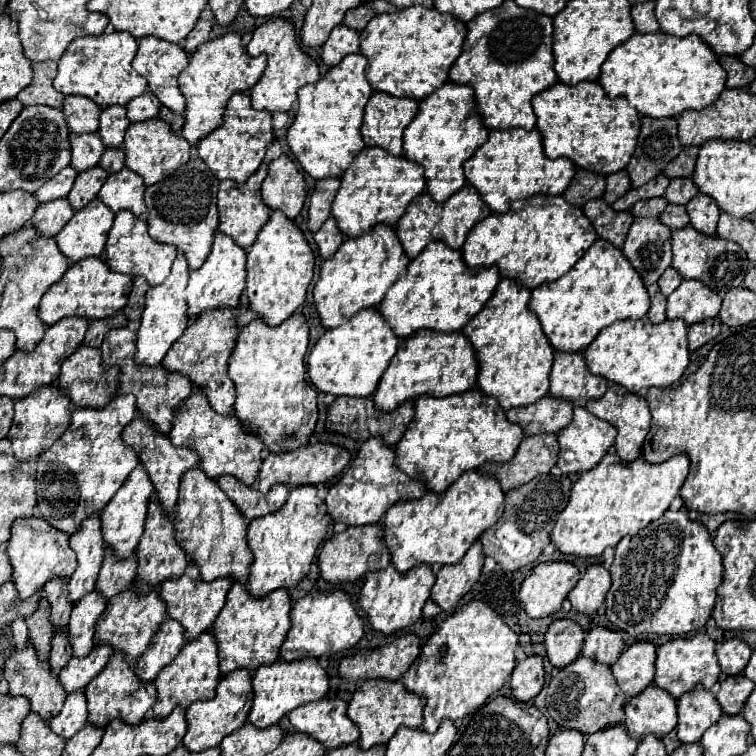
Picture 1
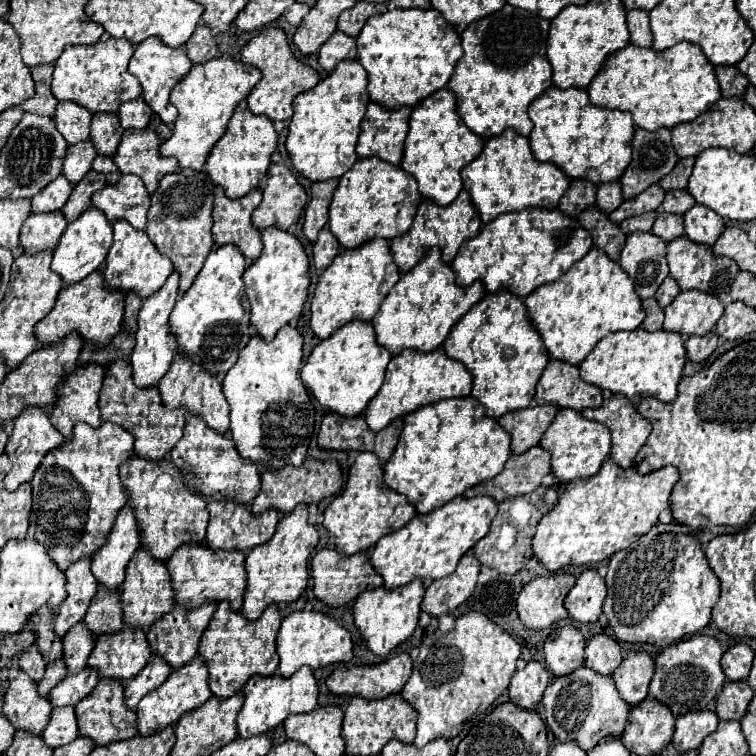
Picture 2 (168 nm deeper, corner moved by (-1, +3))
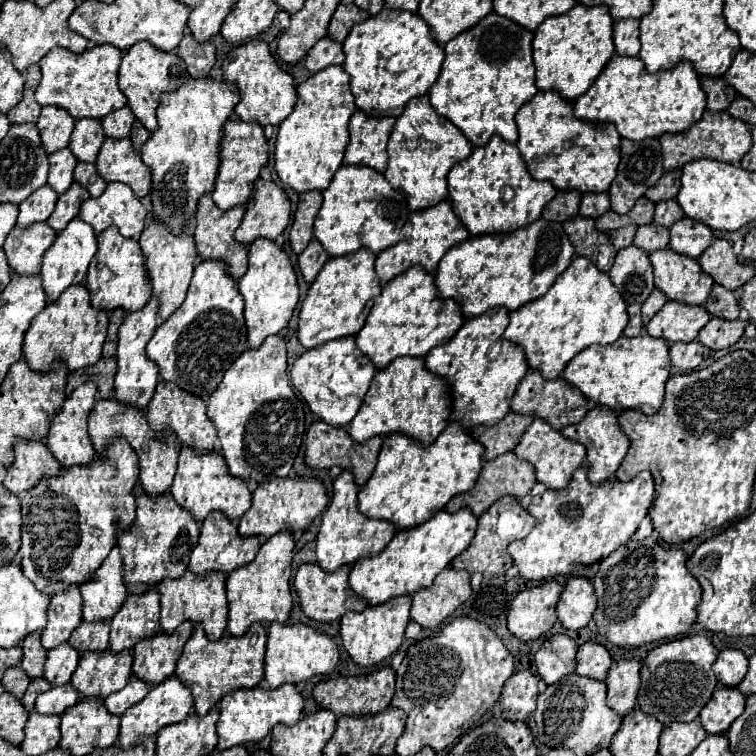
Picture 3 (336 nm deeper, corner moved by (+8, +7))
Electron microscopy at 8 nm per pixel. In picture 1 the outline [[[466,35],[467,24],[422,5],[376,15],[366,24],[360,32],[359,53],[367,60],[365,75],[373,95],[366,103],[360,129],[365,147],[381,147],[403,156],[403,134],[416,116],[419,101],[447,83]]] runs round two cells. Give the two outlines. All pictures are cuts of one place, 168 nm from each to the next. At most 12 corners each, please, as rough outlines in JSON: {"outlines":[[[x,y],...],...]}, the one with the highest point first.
{"outlines":[[[412,5],[360,32],[373,92],[420,101],[449,80],[467,24]],[[373,92],[360,134],[365,147],[403,156],[419,102]]]}

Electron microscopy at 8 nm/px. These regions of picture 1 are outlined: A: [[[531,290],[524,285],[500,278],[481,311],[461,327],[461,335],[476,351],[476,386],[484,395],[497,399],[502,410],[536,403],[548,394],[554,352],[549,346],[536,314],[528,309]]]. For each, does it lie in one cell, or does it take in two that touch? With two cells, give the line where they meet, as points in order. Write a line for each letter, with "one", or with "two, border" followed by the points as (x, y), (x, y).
A: one

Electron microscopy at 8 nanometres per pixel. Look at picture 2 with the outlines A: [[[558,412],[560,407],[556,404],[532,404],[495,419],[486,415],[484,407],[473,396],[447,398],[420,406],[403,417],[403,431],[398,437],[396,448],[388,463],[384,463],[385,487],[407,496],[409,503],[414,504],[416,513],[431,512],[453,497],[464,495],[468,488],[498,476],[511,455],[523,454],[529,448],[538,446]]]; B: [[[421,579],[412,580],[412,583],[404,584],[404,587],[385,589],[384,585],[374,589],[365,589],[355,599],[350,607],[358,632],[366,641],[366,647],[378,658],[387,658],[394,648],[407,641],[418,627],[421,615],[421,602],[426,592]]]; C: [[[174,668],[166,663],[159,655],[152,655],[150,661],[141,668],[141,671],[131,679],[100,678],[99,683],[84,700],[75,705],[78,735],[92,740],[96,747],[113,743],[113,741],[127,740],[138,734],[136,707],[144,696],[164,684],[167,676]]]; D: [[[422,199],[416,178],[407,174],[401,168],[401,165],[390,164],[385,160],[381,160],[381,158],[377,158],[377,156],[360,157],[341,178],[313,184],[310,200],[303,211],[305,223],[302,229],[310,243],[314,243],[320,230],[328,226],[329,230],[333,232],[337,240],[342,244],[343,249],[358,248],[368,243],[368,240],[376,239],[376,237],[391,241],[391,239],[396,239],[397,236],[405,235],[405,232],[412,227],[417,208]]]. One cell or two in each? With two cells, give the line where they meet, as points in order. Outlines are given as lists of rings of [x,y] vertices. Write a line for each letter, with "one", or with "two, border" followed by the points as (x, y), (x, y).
A: two, border (498, 419), (498, 423), (510, 437), (509, 442), (512, 454)
B: one
C: two, border (124, 681), (124, 701), (129, 707), (135, 709)
D: two, border (338, 179), (328, 207), (327, 225)

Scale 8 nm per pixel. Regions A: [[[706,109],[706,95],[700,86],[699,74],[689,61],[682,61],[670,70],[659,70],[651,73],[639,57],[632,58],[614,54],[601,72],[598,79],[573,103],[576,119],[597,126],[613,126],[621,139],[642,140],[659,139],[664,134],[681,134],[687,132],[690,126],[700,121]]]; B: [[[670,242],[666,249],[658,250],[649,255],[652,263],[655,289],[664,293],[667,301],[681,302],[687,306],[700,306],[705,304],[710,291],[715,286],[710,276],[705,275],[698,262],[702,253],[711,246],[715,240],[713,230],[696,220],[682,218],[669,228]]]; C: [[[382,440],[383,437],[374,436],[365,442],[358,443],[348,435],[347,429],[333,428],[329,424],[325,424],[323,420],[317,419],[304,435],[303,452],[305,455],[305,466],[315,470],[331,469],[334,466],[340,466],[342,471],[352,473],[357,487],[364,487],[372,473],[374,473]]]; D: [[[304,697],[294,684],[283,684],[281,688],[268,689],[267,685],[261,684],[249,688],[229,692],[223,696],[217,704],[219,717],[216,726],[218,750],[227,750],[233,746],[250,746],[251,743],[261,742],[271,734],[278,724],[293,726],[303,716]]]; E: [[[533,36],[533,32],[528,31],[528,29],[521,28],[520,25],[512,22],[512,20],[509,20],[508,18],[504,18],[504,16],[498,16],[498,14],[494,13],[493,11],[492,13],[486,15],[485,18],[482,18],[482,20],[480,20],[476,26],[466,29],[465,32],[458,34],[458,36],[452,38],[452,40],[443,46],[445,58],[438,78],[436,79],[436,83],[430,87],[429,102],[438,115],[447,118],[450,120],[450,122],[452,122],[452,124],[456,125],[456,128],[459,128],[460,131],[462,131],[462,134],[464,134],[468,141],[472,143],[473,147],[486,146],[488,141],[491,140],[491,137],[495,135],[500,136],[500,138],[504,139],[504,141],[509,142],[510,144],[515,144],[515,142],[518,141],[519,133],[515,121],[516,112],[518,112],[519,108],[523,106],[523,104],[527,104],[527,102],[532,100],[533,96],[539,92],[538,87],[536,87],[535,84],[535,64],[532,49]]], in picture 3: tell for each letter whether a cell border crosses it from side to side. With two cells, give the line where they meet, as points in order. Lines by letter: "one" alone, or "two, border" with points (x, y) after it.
A: one
B: two, border (669, 247), (671, 251), (694, 257), (697, 260)
C: one
D: one
E: one

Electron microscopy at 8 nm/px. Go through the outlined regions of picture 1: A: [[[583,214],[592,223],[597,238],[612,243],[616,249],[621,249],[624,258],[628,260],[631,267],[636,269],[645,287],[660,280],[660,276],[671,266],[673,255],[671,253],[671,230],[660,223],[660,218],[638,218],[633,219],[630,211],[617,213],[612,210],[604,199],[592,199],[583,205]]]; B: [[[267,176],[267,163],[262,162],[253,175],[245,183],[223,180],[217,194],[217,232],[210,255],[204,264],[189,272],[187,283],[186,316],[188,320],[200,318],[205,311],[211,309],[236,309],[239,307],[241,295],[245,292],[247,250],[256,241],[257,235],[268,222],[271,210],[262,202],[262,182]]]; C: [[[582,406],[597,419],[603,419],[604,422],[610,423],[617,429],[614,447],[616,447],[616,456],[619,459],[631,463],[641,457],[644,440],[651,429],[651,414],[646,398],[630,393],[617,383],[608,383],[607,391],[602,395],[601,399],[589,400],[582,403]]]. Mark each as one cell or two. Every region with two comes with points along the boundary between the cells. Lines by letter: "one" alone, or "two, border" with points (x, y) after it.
A: two, border (634, 219), (627, 230), (621, 248)
B: two, border (217, 231), (219, 230), (227, 234), (246, 250)
C: one

